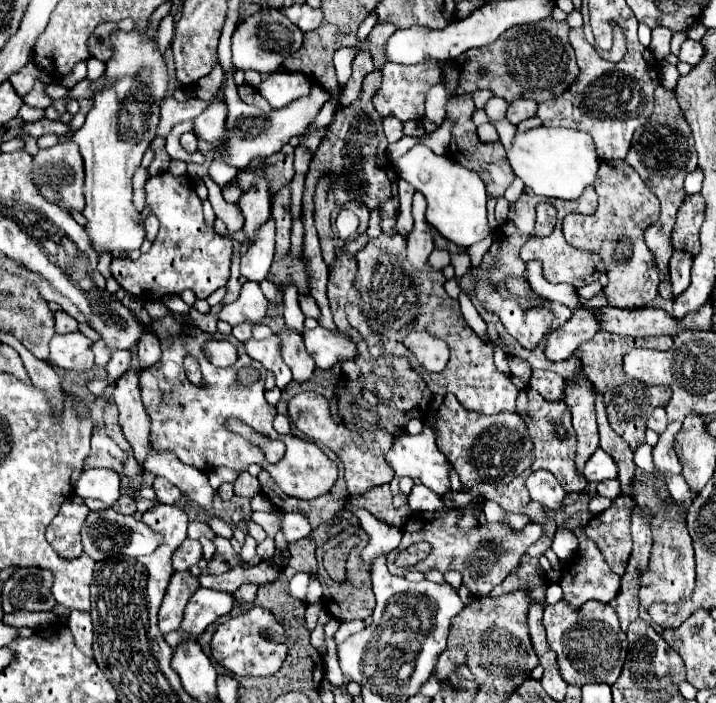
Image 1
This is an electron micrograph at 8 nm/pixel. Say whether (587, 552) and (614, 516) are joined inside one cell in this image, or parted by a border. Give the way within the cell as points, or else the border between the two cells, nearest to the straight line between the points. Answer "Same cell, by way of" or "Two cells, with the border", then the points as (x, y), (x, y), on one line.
Two cells, with the border (583, 527), (585, 537), (596, 543), (610, 570), (621, 577)

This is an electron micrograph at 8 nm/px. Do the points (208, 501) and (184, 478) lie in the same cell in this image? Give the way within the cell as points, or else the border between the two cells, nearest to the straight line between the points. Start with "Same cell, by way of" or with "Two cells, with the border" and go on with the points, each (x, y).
Same cell, by way of (196, 487)

